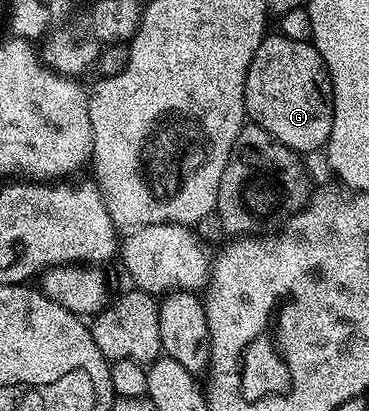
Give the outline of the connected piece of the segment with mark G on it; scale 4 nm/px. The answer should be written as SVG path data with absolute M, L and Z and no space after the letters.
M272 32L267 39L262 39L244 77L243 95L246 117L254 125L265 128L269 136L273 136L296 154L308 156L314 150L322 151L326 147L333 128L333 92L325 64L311 42L289 40L278 32Z

